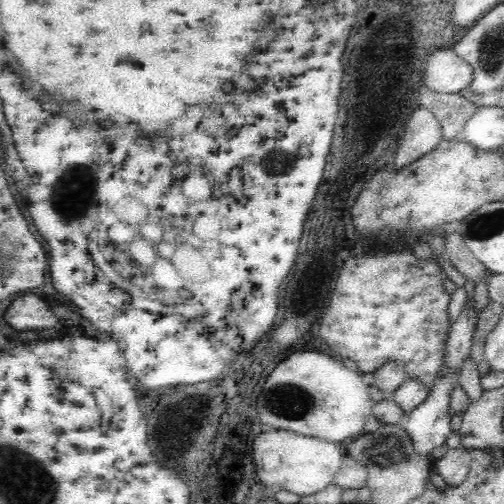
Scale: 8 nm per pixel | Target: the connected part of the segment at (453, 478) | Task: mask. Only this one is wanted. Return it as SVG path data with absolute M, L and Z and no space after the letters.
M454 448L448 450L443 458L436 462L438 475L446 481L448 485L459 485L468 478L472 466L471 452L464 448Z

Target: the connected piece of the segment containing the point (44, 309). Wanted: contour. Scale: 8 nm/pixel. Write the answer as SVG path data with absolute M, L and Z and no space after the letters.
M24 294L8 306L6 322L16 330L44 330L54 326L58 318L40 296Z

